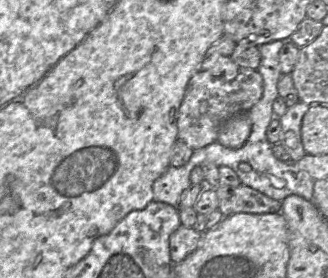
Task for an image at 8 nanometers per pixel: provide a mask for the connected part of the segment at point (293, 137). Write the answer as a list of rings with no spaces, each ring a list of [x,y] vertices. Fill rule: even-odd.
[[[298,102],[292,107],[288,107],[284,115],[279,118],[281,125],[280,143],[291,157],[290,162],[297,162],[305,155],[301,140],[301,123],[310,105]]]

